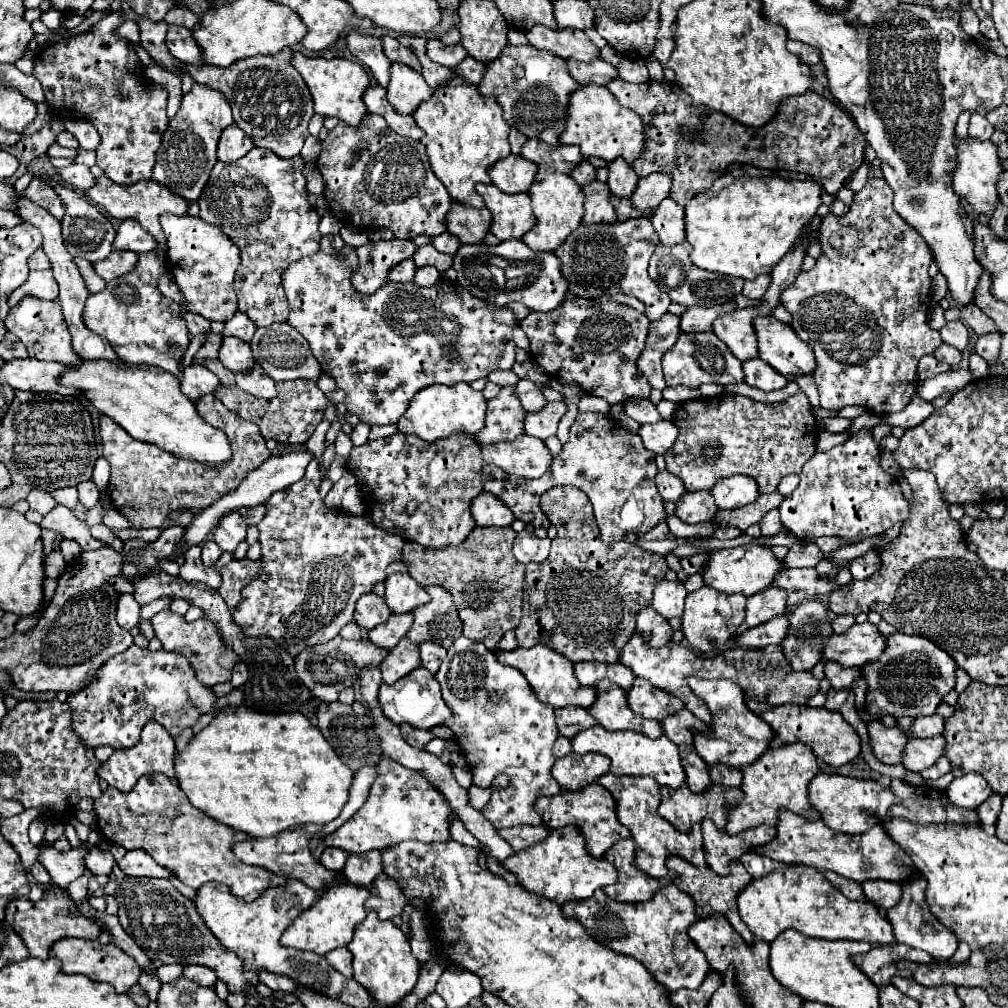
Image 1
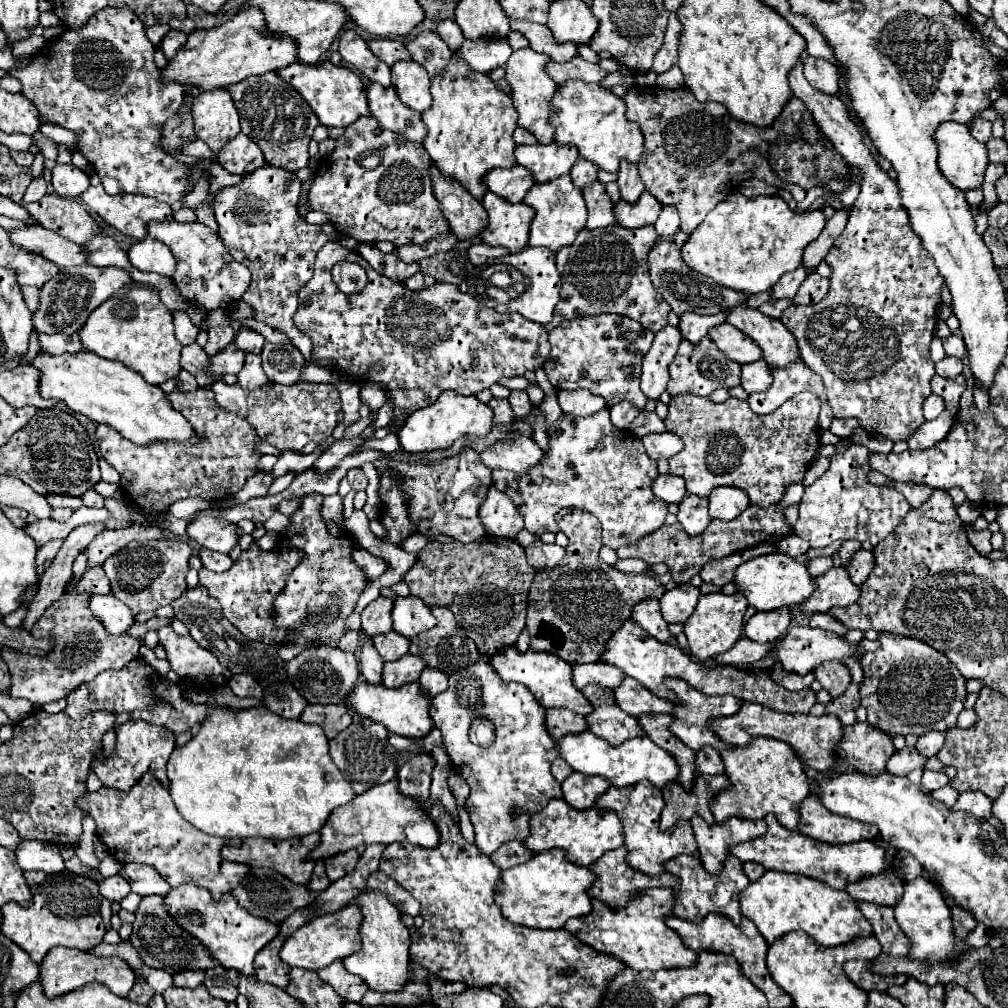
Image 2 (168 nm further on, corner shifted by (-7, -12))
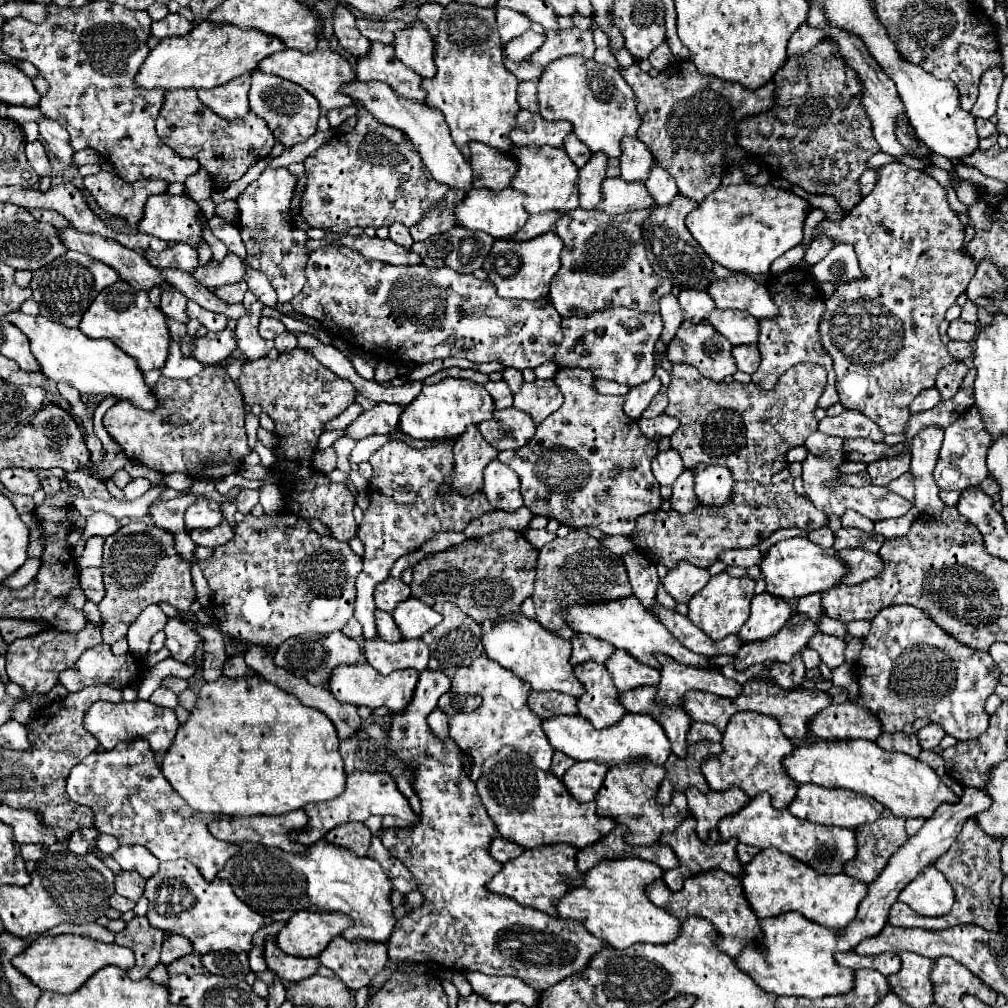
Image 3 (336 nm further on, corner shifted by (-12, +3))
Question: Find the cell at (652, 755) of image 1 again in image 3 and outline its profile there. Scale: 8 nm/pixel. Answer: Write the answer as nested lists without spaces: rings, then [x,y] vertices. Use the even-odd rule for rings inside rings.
[[[625,713],[625,719],[621,719],[617,725],[599,731],[593,729],[593,725],[581,715],[557,715],[545,719],[541,725],[551,747],[575,761],[597,761],[607,767],[613,767],[623,761],[649,759],[655,765],[663,765],[671,753],[671,745],[665,737],[663,727],[657,721],[653,721],[651,715],[645,713]]]

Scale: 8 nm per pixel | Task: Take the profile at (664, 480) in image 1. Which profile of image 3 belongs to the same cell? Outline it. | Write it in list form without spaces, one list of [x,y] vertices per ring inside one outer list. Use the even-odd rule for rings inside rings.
[[[665,449],[665,451],[659,451],[657,457],[653,457],[651,469],[653,469],[655,479],[661,485],[673,485],[677,475],[685,471],[685,465],[675,449]]]

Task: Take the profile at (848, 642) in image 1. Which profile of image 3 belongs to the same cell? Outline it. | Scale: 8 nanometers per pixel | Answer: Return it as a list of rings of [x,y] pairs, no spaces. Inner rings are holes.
[[[797,613],[785,623],[785,627],[775,637],[743,645],[735,655],[733,665],[735,669],[745,671],[755,663],[765,663],[765,661],[787,663],[795,653],[807,647],[807,641],[811,639],[813,633],[817,633],[817,629],[819,629],[817,623],[813,623],[807,615]]]

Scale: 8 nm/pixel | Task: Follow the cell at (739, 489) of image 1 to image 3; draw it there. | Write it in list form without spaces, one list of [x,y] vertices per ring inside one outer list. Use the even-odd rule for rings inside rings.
[[[699,465],[695,475],[695,493],[703,505],[723,505],[731,497],[733,477],[725,467],[703,467]]]

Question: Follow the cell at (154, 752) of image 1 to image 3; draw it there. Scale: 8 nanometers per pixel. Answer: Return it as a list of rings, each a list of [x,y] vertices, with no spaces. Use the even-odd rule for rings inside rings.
[[[97,701],[91,705],[91,709],[87,711],[83,725],[89,733],[95,735],[95,739],[105,747],[105,749],[113,749],[115,745],[119,745],[121,741],[133,741],[135,737],[143,737],[149,741],[151,751],[155,753],[155,761],[161,765],[163,755],[167,753],[171,741],[175,739],[175,733],[179,729],[177,717],[171,709],[167,707],[159,707],[153,705],[151,701],[121,701],[121,703],[105,703],[105,701]]]

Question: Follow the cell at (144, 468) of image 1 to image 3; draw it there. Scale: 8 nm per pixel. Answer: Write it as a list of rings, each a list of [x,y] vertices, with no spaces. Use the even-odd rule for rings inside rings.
[[[207,365],[199,375],[191,379],[169,379],[159,377],[159,381],[153,387],[153,393],[163,393],[163,401],[159,401],[157,409],[153,413],[145,413],[143,409],[137,409],[135,405],[129,405],[129,401],[117,401],[105,415],[103,425],[107,433],[117,441],[117,445],[123,449],[123,453],[135,461],[143,463],[159,473],[187,473],[191,477],[213,477],[219,479],[223,475],[235,473],[239,469],[241,459],[249,453],[247,447],[247,433],[245,433],[245,403],[237,389],[237,385],[227,375],[225,367],[221,365]]]

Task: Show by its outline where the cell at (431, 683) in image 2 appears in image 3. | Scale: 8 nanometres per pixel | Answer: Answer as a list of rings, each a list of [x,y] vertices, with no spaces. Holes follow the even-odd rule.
[[[421,671],[417,681],[417,689],[413,693],[413,701],[409,701],[409,709],[405,713],[393,713],[389,725],[389,749],[391,753],[405,765],[413,769],[411,787],[421,799],[421,819],[409,827],[393,827],[381,831],[381,843],[393,857],[397,857],[417,881],[417,891],[423,895],[423,903],[413,907],[411,913],[397,921],[397,929],[393,929],[393,937],[389,937],[389,965],[373,981],[369,983],[369,997],[377,991],[385,979],[389,979],[399,963],[417,961],[417,963],[437,963],[451,971],[481,971],[487,975],[513,975],[523,979],[537,991],[545,991],[557,981],[565,979],[581,971],[593,953],[597,953],[605,943],[593,937],[583,925],[577,921],[551,917],[533,907],[523,907],[509,897],[491,893],[485,883],[495,875],[495,869],[501,869],[501,863],[489,855],[491,841],[499,835],[493,821],[489,819],[481,799],[475,791],[475,783],[463,773],[463,753],[457,749],[457,743],[449,739],[437,739],[427,725],[427,715],[437,707],[439,697],[449,691],[451,679],[441,671]]]

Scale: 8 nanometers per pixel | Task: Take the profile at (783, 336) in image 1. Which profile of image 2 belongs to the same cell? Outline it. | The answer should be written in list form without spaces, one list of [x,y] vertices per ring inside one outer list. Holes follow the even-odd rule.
[[[740,304],[730,310],[726,322],[734,324],[762,348],[764,360],[770,368],[784,368],[786,364],[792,364],[800,358],[796,338],[780,320],[768,318],[762,312]]]

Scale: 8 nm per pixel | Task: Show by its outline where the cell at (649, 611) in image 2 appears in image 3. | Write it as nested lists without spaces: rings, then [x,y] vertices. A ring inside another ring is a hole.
[[[627,553],[623,557],[625,569],[629,573],[629,583],[633,587],[633,595],[643,603],[643,607],[653,607],[655,593],[659,587],[657,567],[641,553]]]

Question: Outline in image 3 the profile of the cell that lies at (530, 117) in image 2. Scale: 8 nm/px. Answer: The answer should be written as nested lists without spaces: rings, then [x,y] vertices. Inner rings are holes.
[[[525,31],[513,41],[509,41],[509,45],[505,45],[505,55],[511,61],[523,61],[531,53],[535,53],[543,45],[543,41],[545,41],[545,35],[539,35],[535,31]]]

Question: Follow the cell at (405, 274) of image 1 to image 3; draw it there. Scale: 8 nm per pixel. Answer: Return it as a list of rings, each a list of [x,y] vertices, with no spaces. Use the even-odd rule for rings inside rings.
[[[393,223],[393,225],[389,227],[389,239],[395,241],[397,245],[405,247],[405,249],[409,249],[409,247],[413,245],[413,239],[411,239],[409,229],[407,229],[405,225],[401,225],[401,223]]]

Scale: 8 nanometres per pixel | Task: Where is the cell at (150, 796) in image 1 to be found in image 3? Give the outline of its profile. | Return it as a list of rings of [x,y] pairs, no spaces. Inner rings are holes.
[[[133,741],[133,745],[117,745],[111,751],[91,753],[69,773],[67,793],[75,803],[93,811],[95,829],[101,833],[117,837],[121,845],[143,845],[159,861],[183,857],[201,871],[205,881],[213,881],[227,859],[239,851],[239,845],[219,841],[209,833],[207,823],[217,815],[197,813],[181,799],[163,777],[147,741]]]

